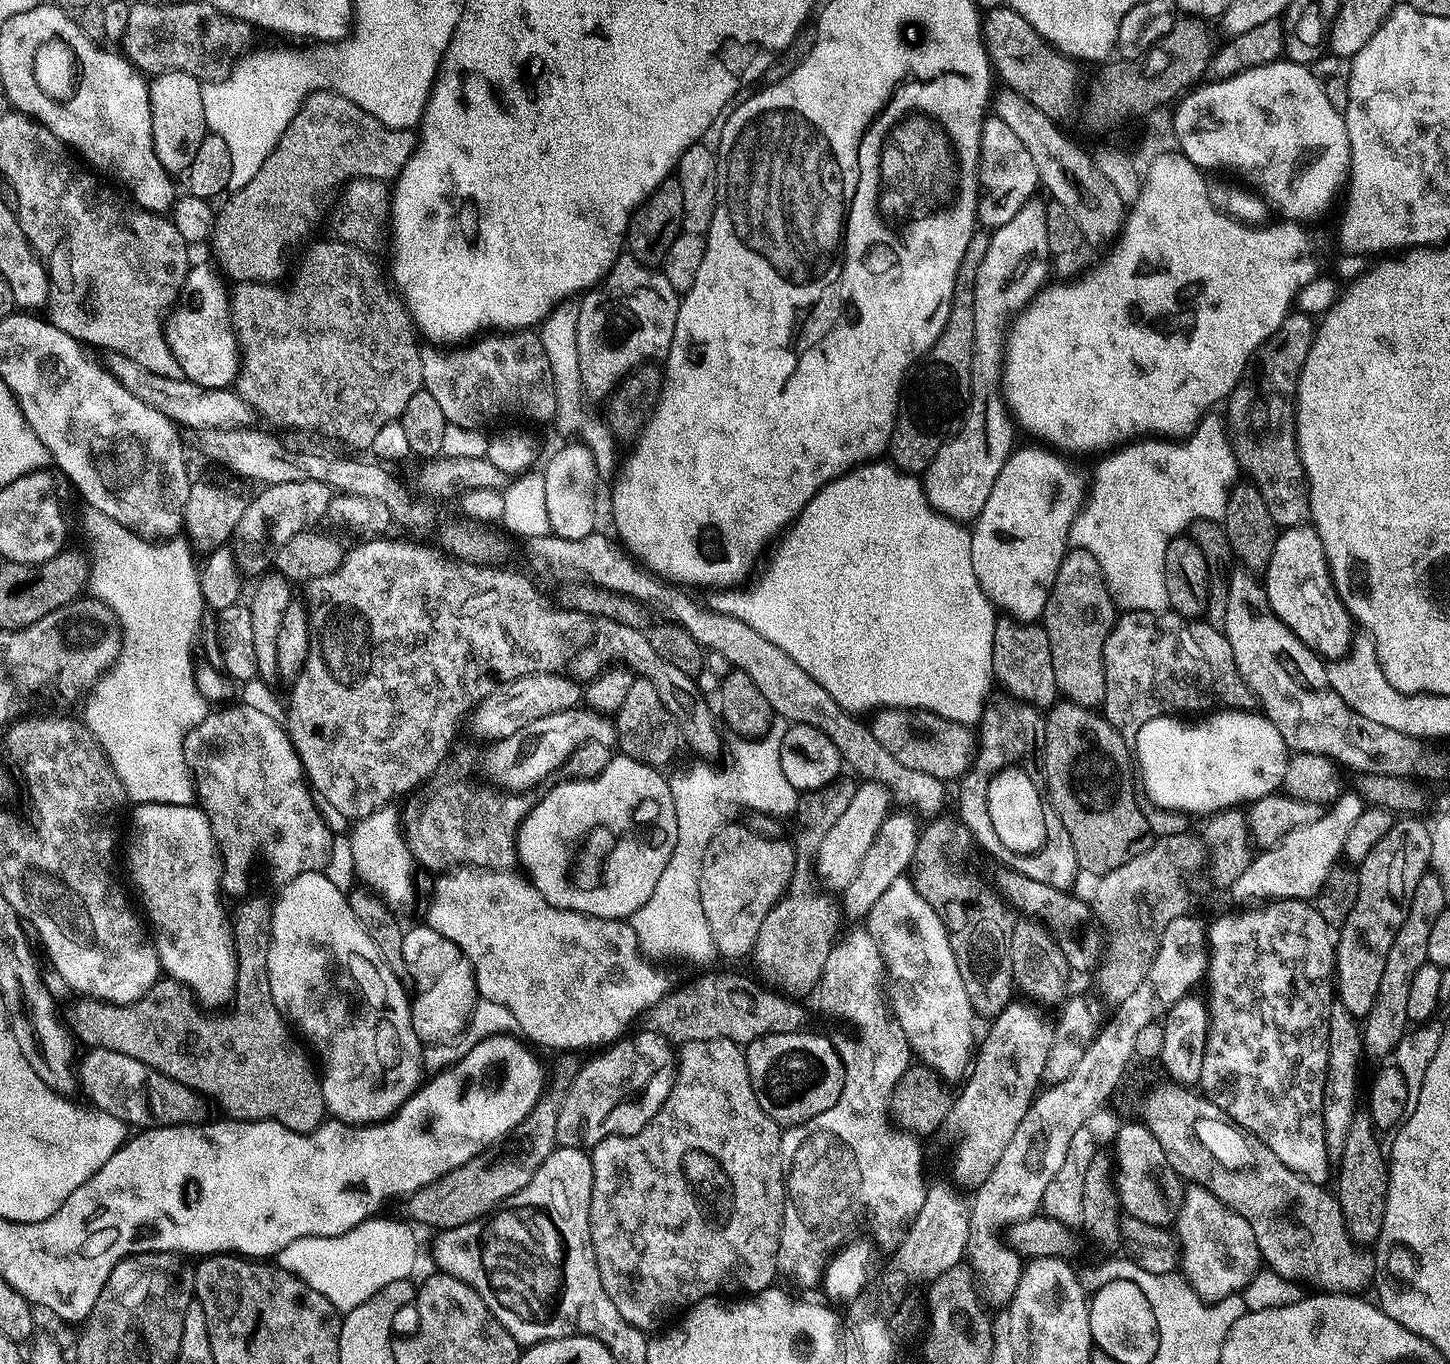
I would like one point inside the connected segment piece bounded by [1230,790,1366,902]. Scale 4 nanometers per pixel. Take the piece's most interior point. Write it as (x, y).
(1295, 868)

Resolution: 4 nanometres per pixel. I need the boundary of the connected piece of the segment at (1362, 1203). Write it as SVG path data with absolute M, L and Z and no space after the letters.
M1364 1110L1357 1111L1350 1122L1350 1134L1346 1134L1346 1150L1342 1150L1338 1165L1340 1173L1334 1176L1334 1195L1344 1215L1346 1230L1357 1246L1375 1245L1382 1230L1382 1218L1386 1214L1389 1157L1385 1149L1384 1152L1380 1149L1375 1134L1371 1115Z

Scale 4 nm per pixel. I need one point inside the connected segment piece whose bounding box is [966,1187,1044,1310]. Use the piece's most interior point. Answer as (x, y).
(996, 1267)

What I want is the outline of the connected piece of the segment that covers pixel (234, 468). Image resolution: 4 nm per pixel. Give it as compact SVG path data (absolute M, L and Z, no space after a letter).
M260 426L238 429L220 429L220 428L204 428L197 430L196 437L205 454L212 460L217 460L220 464L225 464L232 472L237 472L240 476L246 476L250 480L257 480L260 486L268 486L273 482L277 484L288 482L305 482L306 479L316 479L316 474L300 474L300 466L290 466L288 462L284 462L284 451L288 447L285 440L287 433L285 431L277 431L277 436L272 432L263 432Z

